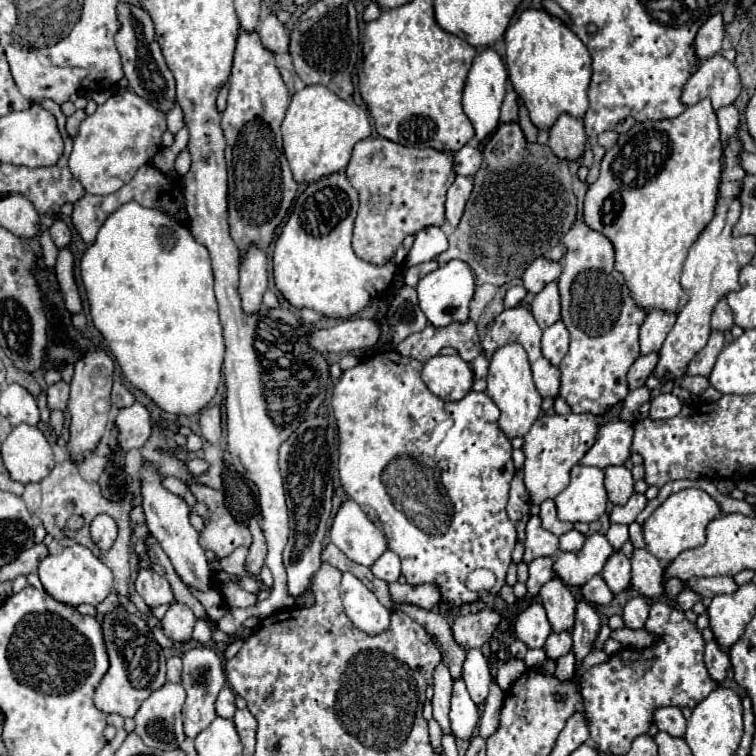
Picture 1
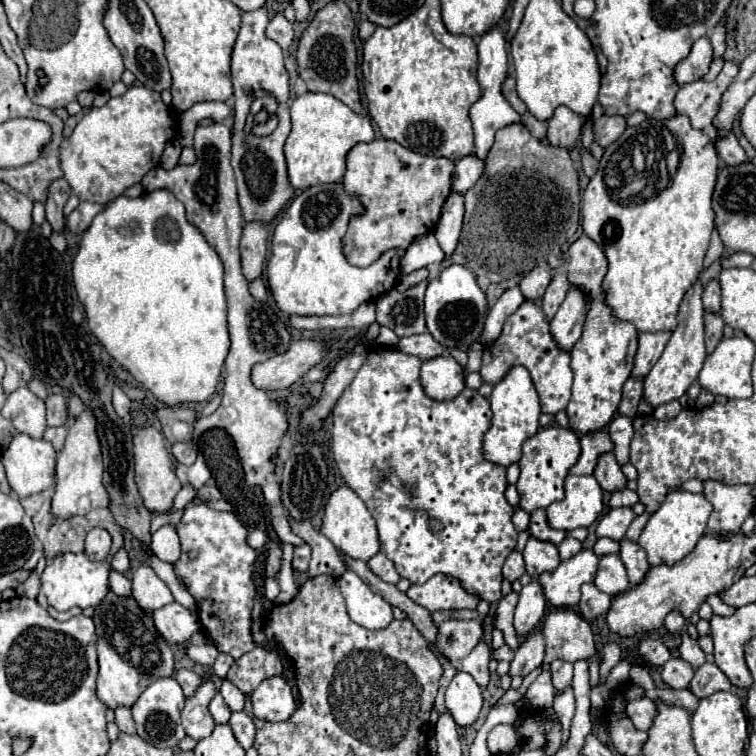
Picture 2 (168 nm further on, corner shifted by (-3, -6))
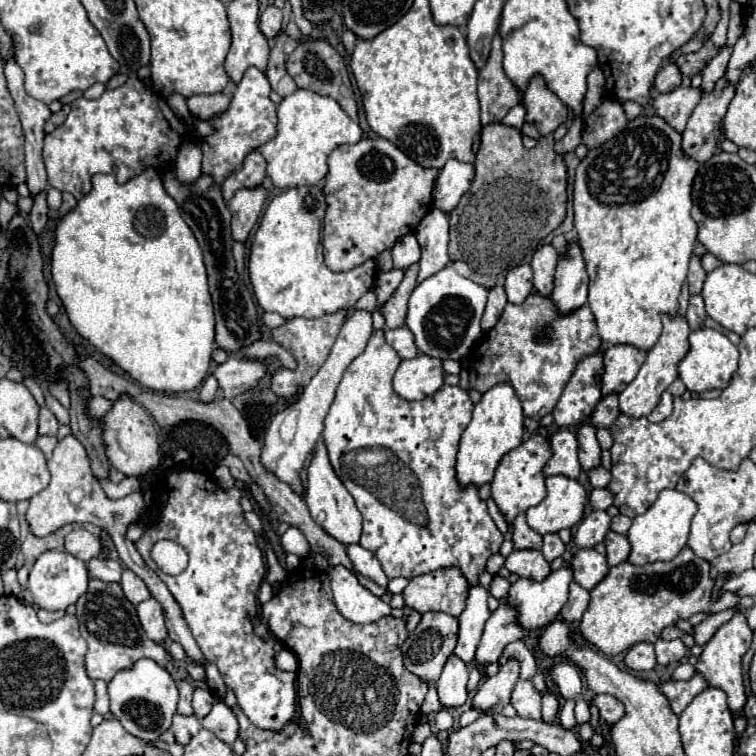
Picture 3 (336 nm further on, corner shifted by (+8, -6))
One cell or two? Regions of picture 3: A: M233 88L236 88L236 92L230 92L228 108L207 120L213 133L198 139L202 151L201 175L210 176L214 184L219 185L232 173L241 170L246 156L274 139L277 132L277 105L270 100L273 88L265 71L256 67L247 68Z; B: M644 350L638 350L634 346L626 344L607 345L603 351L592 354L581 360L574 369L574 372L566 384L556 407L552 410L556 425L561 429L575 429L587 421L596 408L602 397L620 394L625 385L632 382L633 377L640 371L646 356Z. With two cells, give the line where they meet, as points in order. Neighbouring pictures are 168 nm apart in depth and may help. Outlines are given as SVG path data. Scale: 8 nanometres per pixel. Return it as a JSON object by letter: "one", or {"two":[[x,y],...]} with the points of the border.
{"A":"one","B":{"two":[[603,351],[601,356],[603,370],[600,373],[599,380],[599,389],[602,396]]}}

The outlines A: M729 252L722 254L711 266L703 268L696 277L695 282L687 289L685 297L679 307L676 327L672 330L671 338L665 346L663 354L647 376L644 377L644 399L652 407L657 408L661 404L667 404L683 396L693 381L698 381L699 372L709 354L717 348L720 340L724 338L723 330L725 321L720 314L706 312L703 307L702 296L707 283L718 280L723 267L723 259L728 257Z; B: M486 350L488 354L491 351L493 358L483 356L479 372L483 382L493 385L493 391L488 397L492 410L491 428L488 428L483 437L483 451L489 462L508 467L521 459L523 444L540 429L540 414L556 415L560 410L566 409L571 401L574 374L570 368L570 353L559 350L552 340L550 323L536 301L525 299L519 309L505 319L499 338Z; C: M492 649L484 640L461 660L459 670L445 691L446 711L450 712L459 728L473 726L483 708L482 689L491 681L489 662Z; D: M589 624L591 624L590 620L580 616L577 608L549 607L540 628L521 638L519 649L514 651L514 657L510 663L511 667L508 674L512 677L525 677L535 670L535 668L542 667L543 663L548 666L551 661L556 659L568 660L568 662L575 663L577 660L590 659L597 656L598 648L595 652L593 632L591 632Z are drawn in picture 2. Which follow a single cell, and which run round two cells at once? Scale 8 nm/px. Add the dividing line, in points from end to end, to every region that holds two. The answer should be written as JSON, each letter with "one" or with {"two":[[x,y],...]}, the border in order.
{"A":{"two":[[706,312],[703,316],[703,325],[705,350],[708,354]]},"B":{"two":[[493,385],[513,365],[521,364],[529,372],[542,412]]},"C":{"two":[[459,670],[467,673],[482,688]]},"D":{"two":[[540,627],[544,637],[544,662]]}}

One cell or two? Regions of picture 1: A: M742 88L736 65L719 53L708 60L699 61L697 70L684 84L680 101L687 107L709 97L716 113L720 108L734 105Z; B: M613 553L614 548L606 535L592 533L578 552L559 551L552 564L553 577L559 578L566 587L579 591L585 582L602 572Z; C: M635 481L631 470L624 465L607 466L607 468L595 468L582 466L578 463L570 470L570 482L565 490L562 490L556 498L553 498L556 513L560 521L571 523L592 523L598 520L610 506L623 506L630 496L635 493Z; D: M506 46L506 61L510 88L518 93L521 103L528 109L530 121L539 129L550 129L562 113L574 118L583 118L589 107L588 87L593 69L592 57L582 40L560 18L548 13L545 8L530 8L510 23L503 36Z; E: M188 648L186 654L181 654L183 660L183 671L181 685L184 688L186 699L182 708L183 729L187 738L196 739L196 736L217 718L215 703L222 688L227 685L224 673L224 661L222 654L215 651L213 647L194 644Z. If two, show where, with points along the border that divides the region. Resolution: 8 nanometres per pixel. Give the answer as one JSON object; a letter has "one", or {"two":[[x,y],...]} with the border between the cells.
{"A":"one","B":"one","C":{"two":[[603,469],[603,487],[609,503]]},"D":"one","E":"one"}

